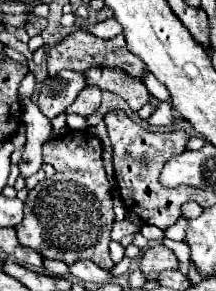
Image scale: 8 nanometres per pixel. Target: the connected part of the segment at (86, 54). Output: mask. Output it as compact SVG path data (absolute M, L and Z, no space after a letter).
M77 30L71 36L67 36L63 42L49 48L47 64L49 64L49 76L55 76L61 70L83 72L83 70L89 70L91 66L109 66L109 68L123 68L125 72L131 72L131 76L141 78L143 72L147 70L145 64L127 50L127 42L125 42L123 34L119 34L111 40L103 40L103 38L97 38L97 36L93 36L91 32L85 32L85 30Z

